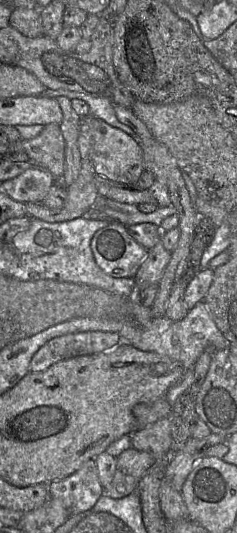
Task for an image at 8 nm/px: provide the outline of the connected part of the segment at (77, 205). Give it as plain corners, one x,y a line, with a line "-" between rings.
90,159
82,160
81,171
76,181
66,190
66,202
61,209
53,210
40,203
25,203
26,214
33,219
49,223
63,222
83,217
98,203
95,173

